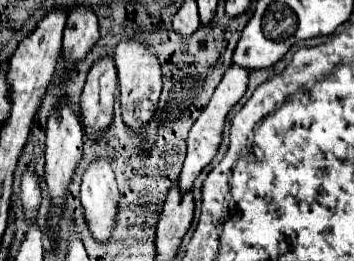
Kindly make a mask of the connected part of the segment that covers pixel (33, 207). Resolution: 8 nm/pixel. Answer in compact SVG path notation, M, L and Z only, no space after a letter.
M28 170L22 176L22 192L20 192L22 204L24 204L24 212L28 222L34 222L36 212L38 212L38 204L40 204L40 186L38 186L38 178L34 174L34 170Z

